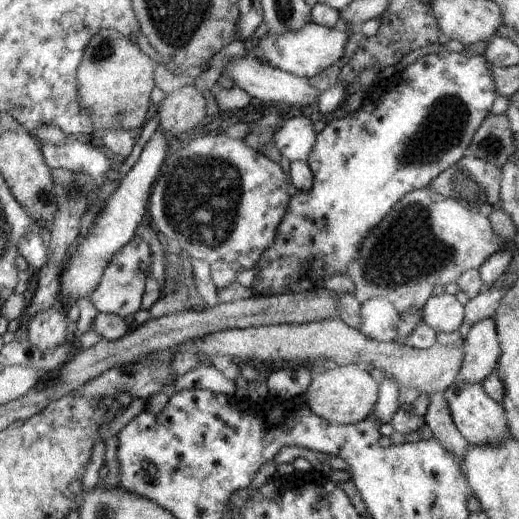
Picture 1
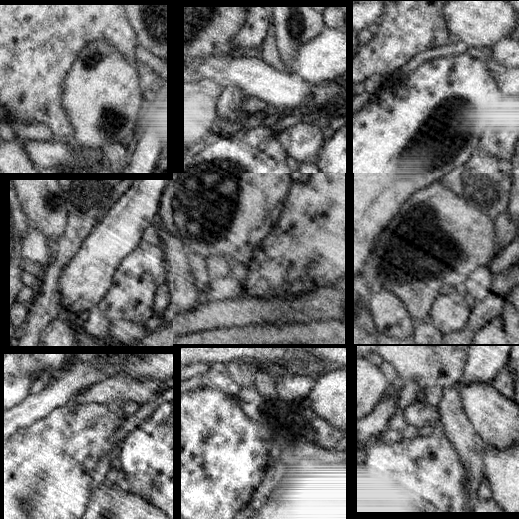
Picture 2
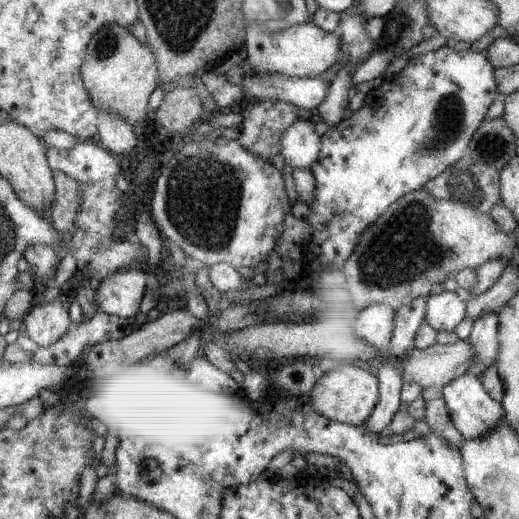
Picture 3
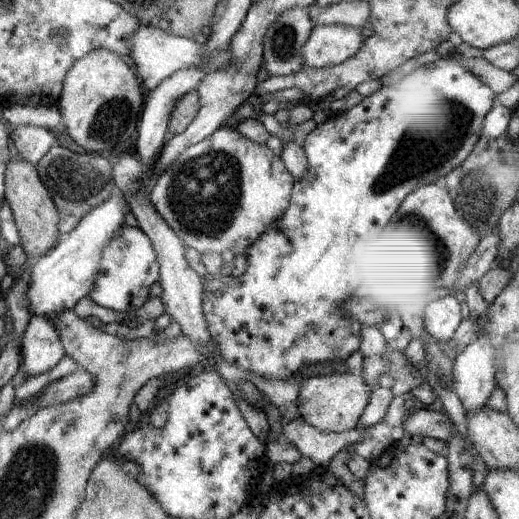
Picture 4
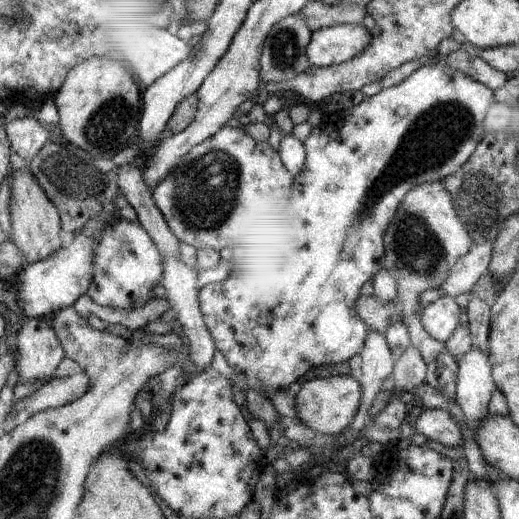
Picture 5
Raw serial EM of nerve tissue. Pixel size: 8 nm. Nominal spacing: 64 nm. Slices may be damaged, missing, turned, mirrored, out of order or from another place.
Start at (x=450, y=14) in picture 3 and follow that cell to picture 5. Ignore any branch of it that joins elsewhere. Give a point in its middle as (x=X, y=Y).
(x=488, y=19)

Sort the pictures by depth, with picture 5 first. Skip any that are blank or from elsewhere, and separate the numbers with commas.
5, 4, 2, 1, 3

